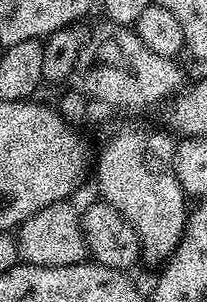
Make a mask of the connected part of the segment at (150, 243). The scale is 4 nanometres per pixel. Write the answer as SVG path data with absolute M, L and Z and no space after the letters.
M118 127L111 133L110 140L103 145L102 152L96 155L98 187L102 190L101 198L111 203L125 217L128 225L132 225L138 238L141 262L143 264L146 262L148 266L155 269L161 268L180 245L182 235L186 232L188 214L188 206L186 207L188 196L182 190L174 172L176 143L165 130L162 131L157 131L154 127Z

